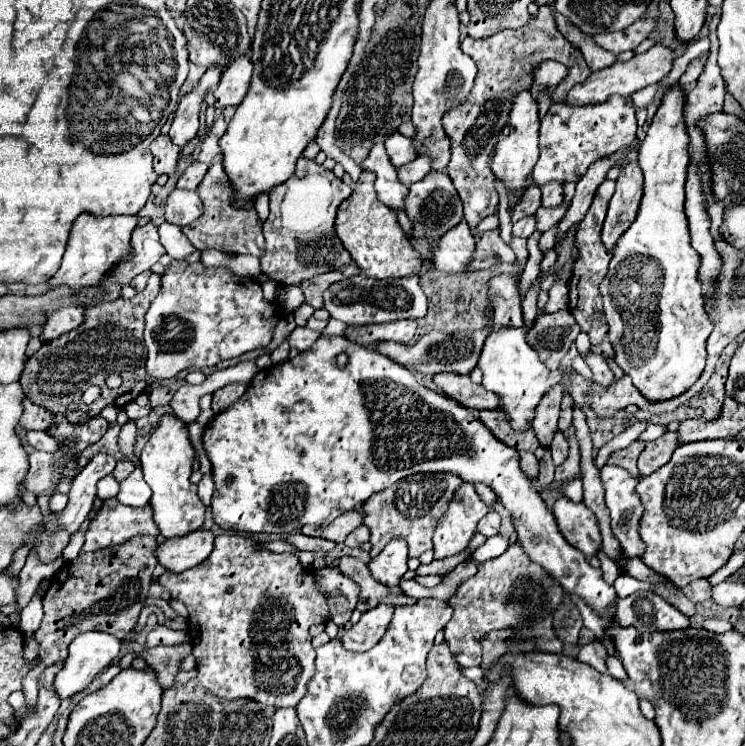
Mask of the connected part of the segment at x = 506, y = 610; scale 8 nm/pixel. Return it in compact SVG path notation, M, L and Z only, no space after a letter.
M513 543L503 555L483 561L479 565L479 571L473 577L465 579L449 597L447 605L453 609L453 617L445 625L445 641L461 667L479 667L481 639L489 631L513 629L545 619L547 615L537 615L537 611L549 609L549 613L553 613L563 601L563 595L563 587L543 567L533 563L519 543Z

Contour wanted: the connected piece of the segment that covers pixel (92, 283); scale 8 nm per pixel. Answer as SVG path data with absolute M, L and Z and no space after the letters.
M85 213L79 215L79 219L71 229L71 237L69 237L61 267L47 281L49 289L57 289L59 285L65 285L69 287L77 307L83 307L83 309L89 307L89 301L81 295L81 291L89 287L101 287L103 277L111 269L115 269L121 261L127 261L133 257L133 249L129 241L135 227L137 227L137 217L129 217L129 215L109 215L109 217L91 217Z

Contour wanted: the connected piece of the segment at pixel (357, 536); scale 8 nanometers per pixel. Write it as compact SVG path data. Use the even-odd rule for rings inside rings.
M359 525L355 531L351 531L351 533L347 535L345 545L347 545L347 547L351 547L351 549L355 549L355 547L359 547L359 545L367 543L367 541L369 541L369 529L367 529L365 525Z

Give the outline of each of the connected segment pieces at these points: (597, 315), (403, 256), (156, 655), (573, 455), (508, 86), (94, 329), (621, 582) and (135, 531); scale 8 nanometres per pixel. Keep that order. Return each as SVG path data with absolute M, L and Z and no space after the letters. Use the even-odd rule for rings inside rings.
M603 181L593 197L593 203L585 215L585 219L579 223L577 229L577 247L579 247L579 259L573 267L573 277L569 281L569 309L575 315L581 331L585 331L589 335L591 347L601 345L601 341L607 335L607 321L603 315L603 303L601 303L601 293L599 293L599 283L603 281L603 275L607 273L607 265L611 259L611 253L605 249L605 245L601 243L601 227L603 227L603 219L605 219L605 211L607 211L607 203L613 195L613 187L615 181Z
M363 169L353 193L349 195L349 199L345 199L345 203L341 203L337 211L335 231L363 275L375 279L417 275L421 269L421 257L417 255L417 251L413 251L411 241L403 235L397 215L377 199L373 183L375 173Z
M181 643L181 645L173 645L173 647L155 647L155 649L143 649L141 653L127 653L121 661L119 667L127 667L127 661L133 661L135 657L145 659L145 663L149 667L153 667L153 671L157 673L157 681L161 685L163 691L173 687L173 679L179 671L179 661L183 655L191 653L191 645L189 643Z
M571 427L569 431L565 431L565 439L569 443L569 457L565 459L565 462L556 467L555 481L561 483L567 483L575 477L579 477L579 461L581 461L581 455L579 455L579 443L577 443L577 437L575 437L575 429Z
M549 5L539 7L539 13L529 19L521 29L503 29L491 37L477 41L465 37L465 41L461 41L461 49L475 61L479 73L467 99L459 107L449 109L443 115L443 129L451 139L451 161L447 165L447 175L451 177L463 201L465 221L473 231L483 217L497 211L499 195L495 191L495 177L491 173L489 161L499 141L499 133L509 121L513 95L517 91L529 91L533 87L533 73L547 59L571 67L575 75L573 83L581 83L589 75L589 67L581 57L577 57L577 49L571 47L557 31Z
M153 273L145 291L135 295L133 299L117 299L85 309L83 323L77 329L61 335L53 343L43 343L43 347L25 363L19 379L25 397L33 399L35 405L45 407L51 413L65 413L67 417L71 417L71 413L67 413L67 405L79 403L79 395L87 391L89 385L99 385L101 395L97 401L93 401L93 405L79 403L81 411L77 411L75 415L93 413L93 417L97 417L105 407L123 407L129 401L135 401L153 383L153 377L149 377L145 371L147 351L143 343L143 317L149 309L149 303L157 297L157 291L159 275ZM99 365L105 367L105 371L95 373ZM109 373L117 373L123 377L123 385L119 389L105 387L105 377Z
M621 574L613 584L618 597L625 598L637 591L655 592L655 585L633 579L627 574Z
M109 499L103 501L101 511L89 523L83 551L99 551L105 547L121 545L137 535L159 535L151 505L127 507L117 499Z

